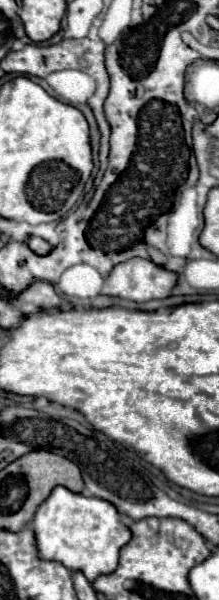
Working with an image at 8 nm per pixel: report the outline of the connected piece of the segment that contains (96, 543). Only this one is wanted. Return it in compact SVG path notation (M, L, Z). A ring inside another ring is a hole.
M55 487L41 503L31 521L31 529L41 559L57 561L69 571L81 571L89 583L99 575L109 575L117 569L119 549L131 539L131 531L121 523L121 515L111 503L97 497L83 497L65 487Z

